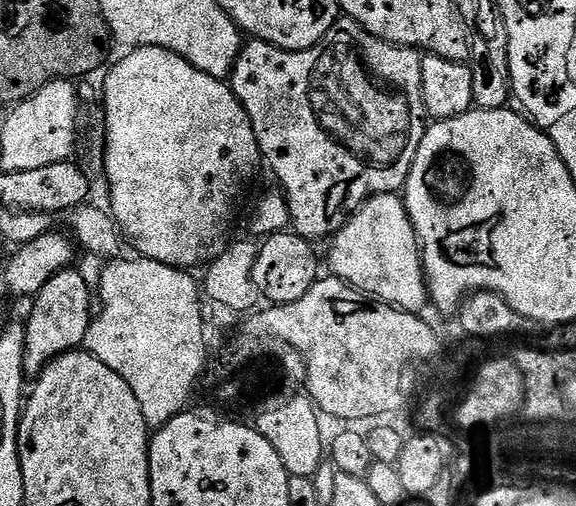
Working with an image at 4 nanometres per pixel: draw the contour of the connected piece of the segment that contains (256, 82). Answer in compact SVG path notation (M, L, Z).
M350 18L336 20L326 38L304 52L287 52L284 48L266 44L265 41L254 38L248 39L244 43L235 63L235 69L230 74L229 83L231 89L235 91L235 96L241 102L241 106L249 114L249 122L253 126L253 134L257 138L260 157L265 161L266 167L267 164L271 167L272 174L279 179L280 186L278 185L278 187L281 189L282 195L287 197L287 205L291 215L290 227L295 235L312 242L323 239L326 241L338 234L347 225L348 220L359 211L363 201L368 200L371 196L380 196L386 192L398 193L406 185L409 170L413 166L413 158L417 158L421 138L429 127L429 117L421 94L422 65L423 56L420 49L402 48L399 44L385 42L373 34L364 32L361 25Z

